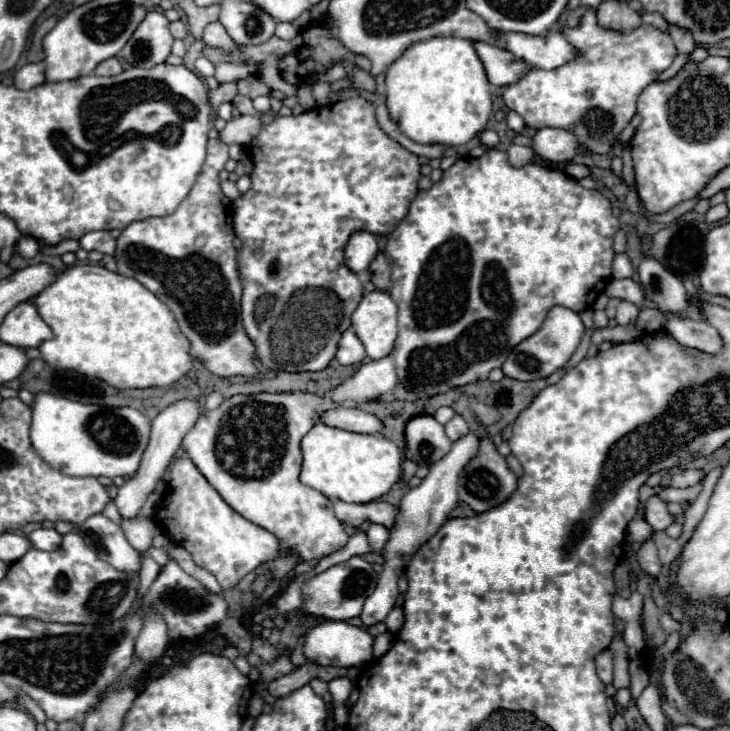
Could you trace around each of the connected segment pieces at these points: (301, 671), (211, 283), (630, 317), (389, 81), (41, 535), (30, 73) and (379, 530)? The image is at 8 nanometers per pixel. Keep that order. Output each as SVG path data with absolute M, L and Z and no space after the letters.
M305 664L301 668L297 668L295 672L291 674L285 674L285 676L279 676L275 678L273 682L269 682L267 690L271 696L275 698L283 698L287 694L291 694L293 690L309 684L309 680L313 678L323 678L323 680L333 680L337 676L345 676L347 670L345 668L339 668L339 666L319 666L319 664Z
M209 140L203 170L171 216L129 224L117 238L117 272L139 280L175 314L181 332L191 342L189 354L217 376L253 372L255 346L241 324L241 282L233 246L231 202L221 192L219 172L229 160L227 146Z
M621 300L621 304L617 306L617 324L635 324L637 320L637 314L639 314L639 308L631 302L625 302Z
M435 36L425 42L417 42L403 52L403 56L391 64L385 72L385 88L387 88L387 110L391 120L399 126L399 130L419 144L443 144L443 146L459 146L475 138L487 124L491 116L491 92L489 80L485 76L485 68L473 48L473 44L465 38L455 36Z
M37 528L31 534L27 534L29 542L37 550L53 550L57 544L61 544L61 534L53 528Z
M25 64L21 70L15 72L15 86L21 90L29 90L45 82L45 64Z
M369 524L367 528L367 536L369 536L369 544L375 552L381 552L385 546L385 540L389 538L389 530L385 526L379 524Z

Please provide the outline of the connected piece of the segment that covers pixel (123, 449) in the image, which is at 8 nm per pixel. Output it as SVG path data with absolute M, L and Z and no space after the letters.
M37 392L29 438L37 454L67 476L133 476L149 442L151 422L135 408L101 408L49 392Z

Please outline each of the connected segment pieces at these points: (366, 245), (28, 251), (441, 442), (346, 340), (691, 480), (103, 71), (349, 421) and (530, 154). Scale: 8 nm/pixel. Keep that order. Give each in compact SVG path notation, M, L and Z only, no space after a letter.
M365 230L353 232L349 242L347 242L347 248L345 248L345 264L353 272L361 274L369 268L369 264L377 252L379 252L379 248L377 248L377 236L375 234L365 232Z
M21 236L19 242L17 242L17 252L23 258L33 258L39 252L39 242L35 238L31 238L31 236Z
M417 416L405 428L405 450L413 462L429 468L451 450L451 440L433 416Z
M345 330L341 340L339 340L339 348L337 348L337 356L339 364L343 366L353 366L353 364L361 364L367 356L365 356L365 348L361 344L361 340L355 336L355 332Z
M683 470L679 474L675 474L671 478L671 486L673 488L687 488L687 486L695 486L701 482L701 470Z
M119 58L103 60L103 62L95 68L95 74L97 74L97 76L115 76L117 72L123 72L123 66L121 66Z
M347 406L329 408L321 414L319 420L321 424L361 434L377 434L381 430L381 420L377 420L377 416L369 416L359 408L347 408Z
M511 144L509 150L507 150L507 154L509 154L509 162L511 162L513 166L517 166L517 168L529 164L529 162L535 158L533 148L521 146L521 144Z

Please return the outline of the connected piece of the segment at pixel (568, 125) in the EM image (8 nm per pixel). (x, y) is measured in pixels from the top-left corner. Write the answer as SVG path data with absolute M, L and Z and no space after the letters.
M585 12L577 26L563 28L563 36L575 46L575 58L555 70L531 68L519 82L505 88L503 100L509 110L515 110L517 114L523 116L529 128L551 126L551 128L571 130L579 138L581 146L589 148L591 152L605 154L615 146L621 130L635 116L635 102L641 88L647 88L649 84L653 84L657 76L671 66L671 62L677 56L677 48L671 36L655 26L641 24L639 28L631 32L607 30L597 24L597 16L593 12Z

